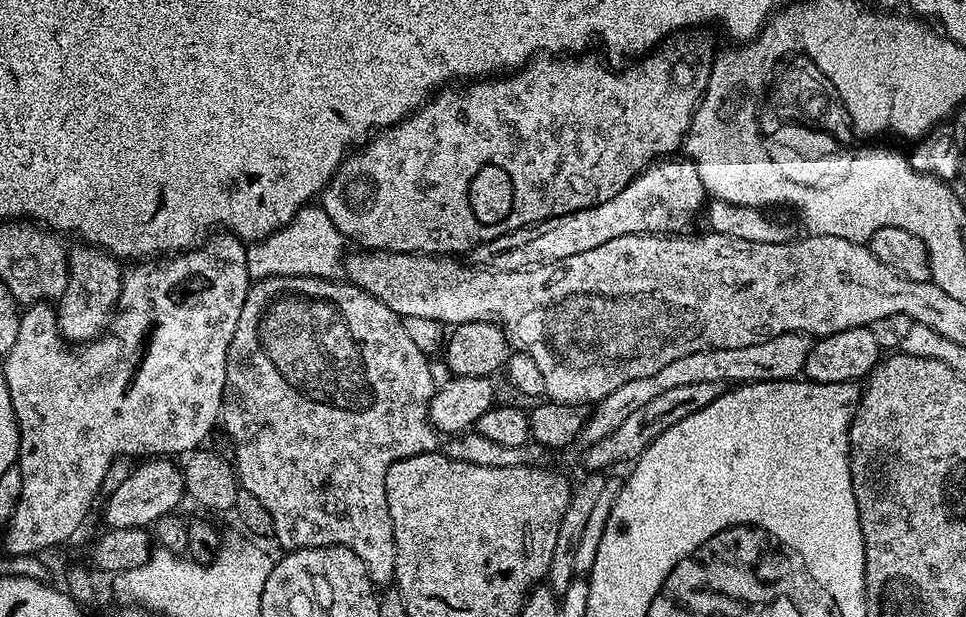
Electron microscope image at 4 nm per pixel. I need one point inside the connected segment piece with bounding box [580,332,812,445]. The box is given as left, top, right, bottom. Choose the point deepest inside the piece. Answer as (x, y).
(783, 357)

